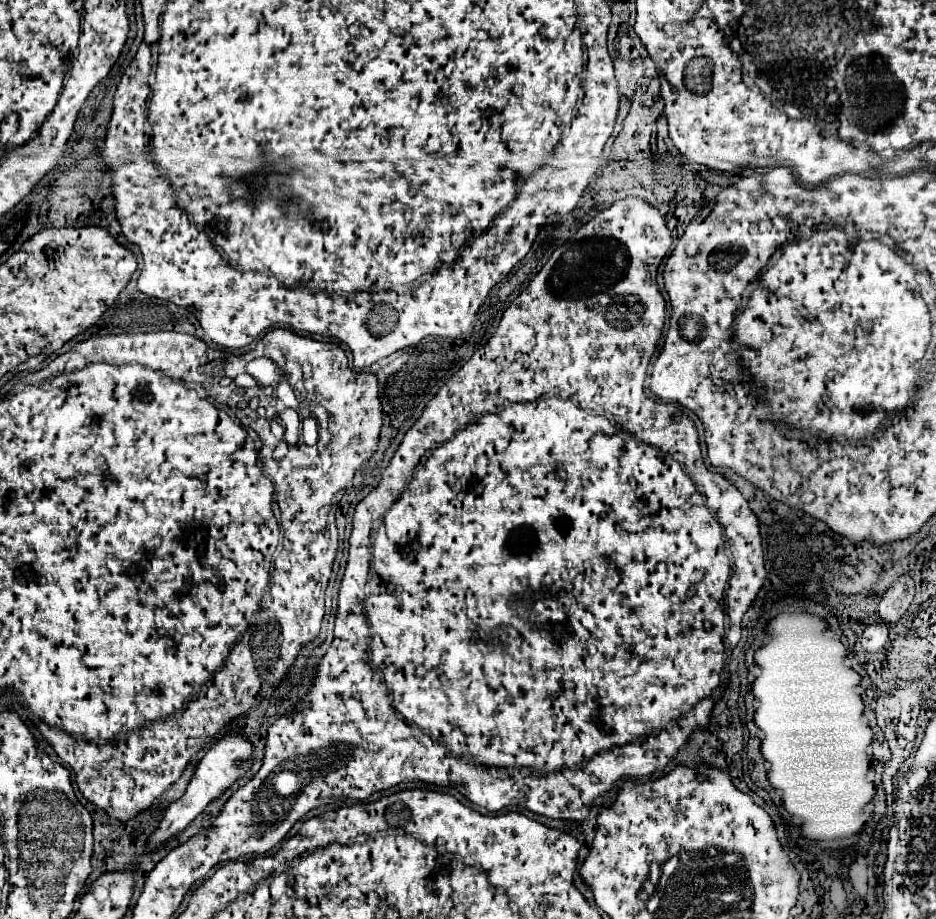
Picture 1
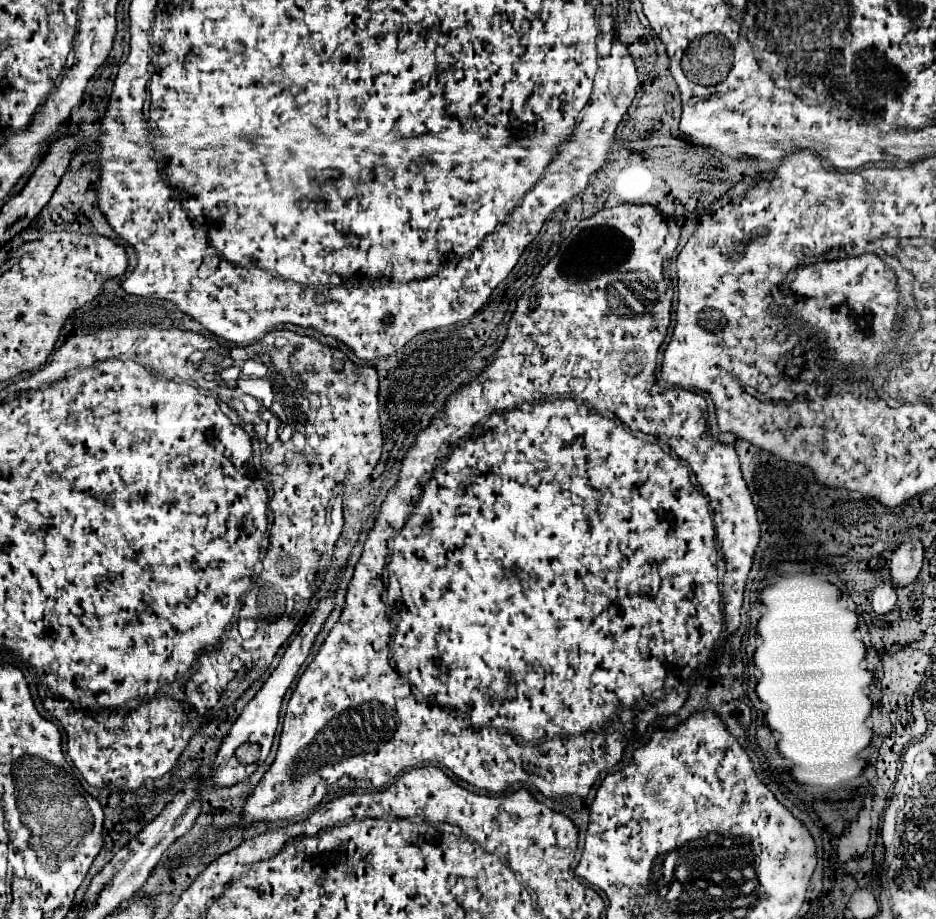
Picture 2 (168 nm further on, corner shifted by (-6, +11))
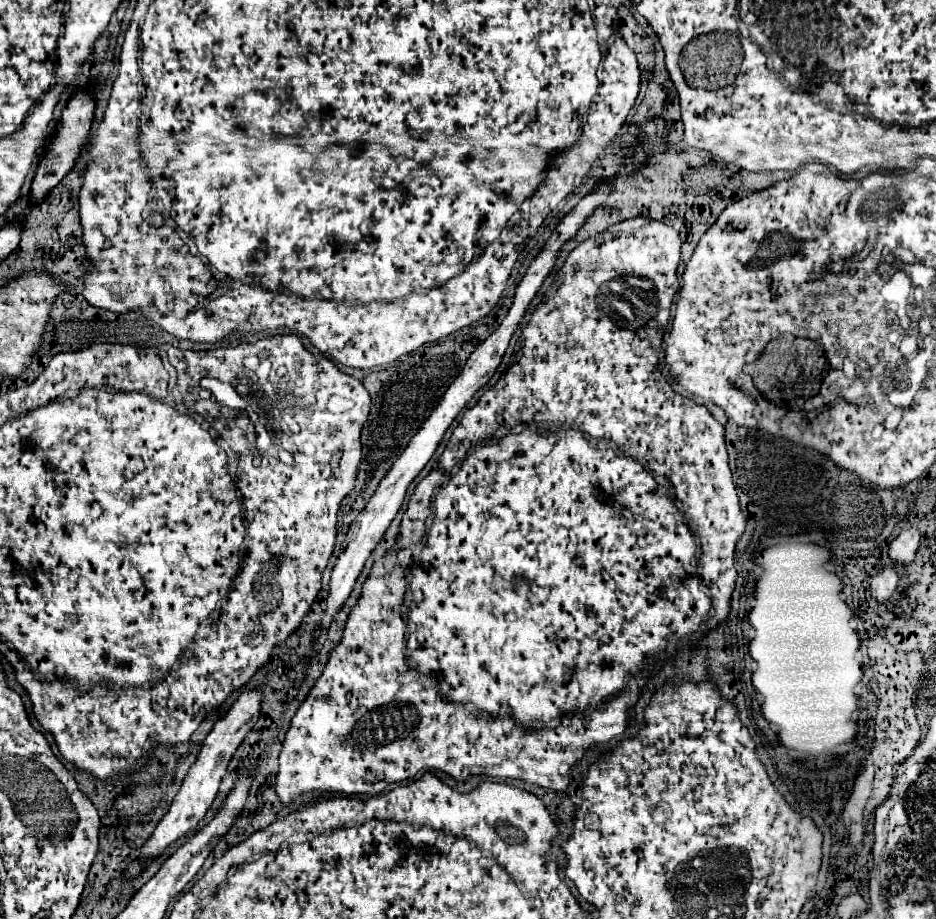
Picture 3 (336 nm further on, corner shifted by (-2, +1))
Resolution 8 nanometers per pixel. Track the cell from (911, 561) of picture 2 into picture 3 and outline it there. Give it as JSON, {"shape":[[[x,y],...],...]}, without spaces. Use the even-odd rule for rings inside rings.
{"shape":[[[914,528],[904,530],[904,532],[900,532],[898,538],[892,540],[890,558],[894,562],[900,562],[900,564],[910,564],[914,560],[918,544],[920,544],[920,532]]]}

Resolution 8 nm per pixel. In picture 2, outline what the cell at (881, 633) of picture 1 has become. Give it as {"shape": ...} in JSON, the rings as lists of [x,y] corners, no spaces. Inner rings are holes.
{"shape":[[[890,582],[876,586],[874,596],[872,596],[872,608],[874,608],[874,612],[876,612],[878,616],[886,616],[888,612],[892,612],[894,606],[896,606],[894,586],[892,586]]]}

